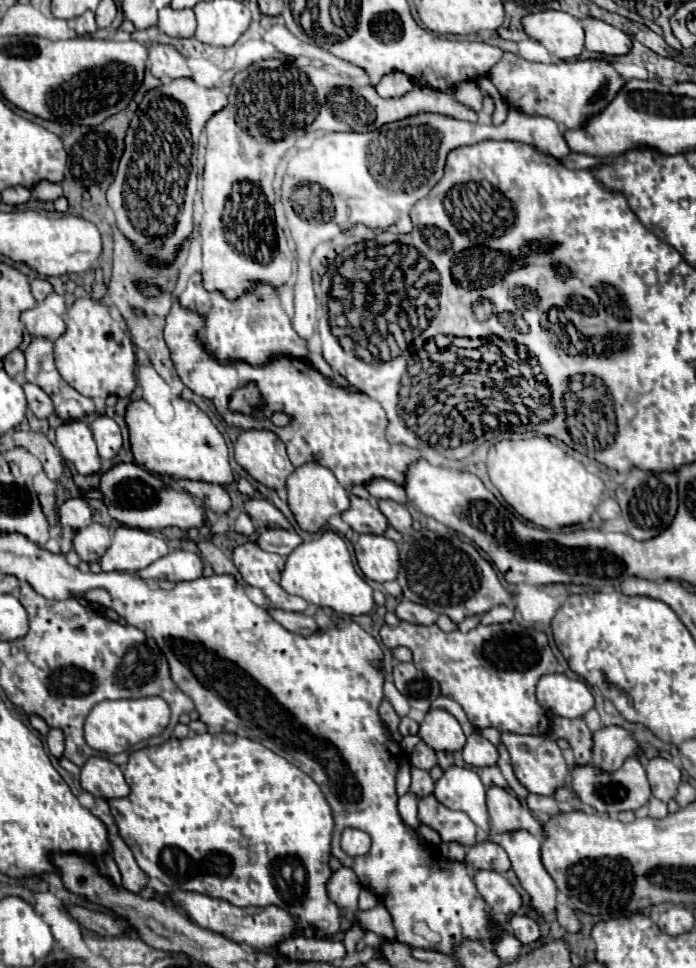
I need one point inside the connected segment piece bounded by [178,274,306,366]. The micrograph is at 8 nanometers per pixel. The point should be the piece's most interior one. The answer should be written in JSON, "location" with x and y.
{"location":[252,329]}

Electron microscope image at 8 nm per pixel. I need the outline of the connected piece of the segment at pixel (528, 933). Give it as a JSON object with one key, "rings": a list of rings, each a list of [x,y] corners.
{"rings":[[[514,914],[510,918],[510,928],[512,928],[512,934],[522,942],[522,944],[532,944],[540,938],[540,928],[536,924],[536,920],[532,920],[530,916],[520,916],[520,914]]]}

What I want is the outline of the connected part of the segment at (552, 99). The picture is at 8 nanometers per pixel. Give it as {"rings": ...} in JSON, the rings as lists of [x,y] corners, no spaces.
{"rings":[[[506,52],[498,64],[488,72],[488,78],[498,88],[500,96],[524,114],[538,114],[552,118],[562,128],[578,130],[586,122],[604,112],[614,100],[626,80],[614,70],[608,60],[564,60],[556,64],[528,62],[516,54]]]}

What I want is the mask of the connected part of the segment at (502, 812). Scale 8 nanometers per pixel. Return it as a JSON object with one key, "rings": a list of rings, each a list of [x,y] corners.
{"rings":[[[490,786],[486,790],[488,812],[490,812],[490,826],[492,832],[512,832],[512,830],[528,830],[534,832],[540,840],[544,840],[542,824],[534,818],[534,814],[522,806],[514,792],[498,786]]]}

